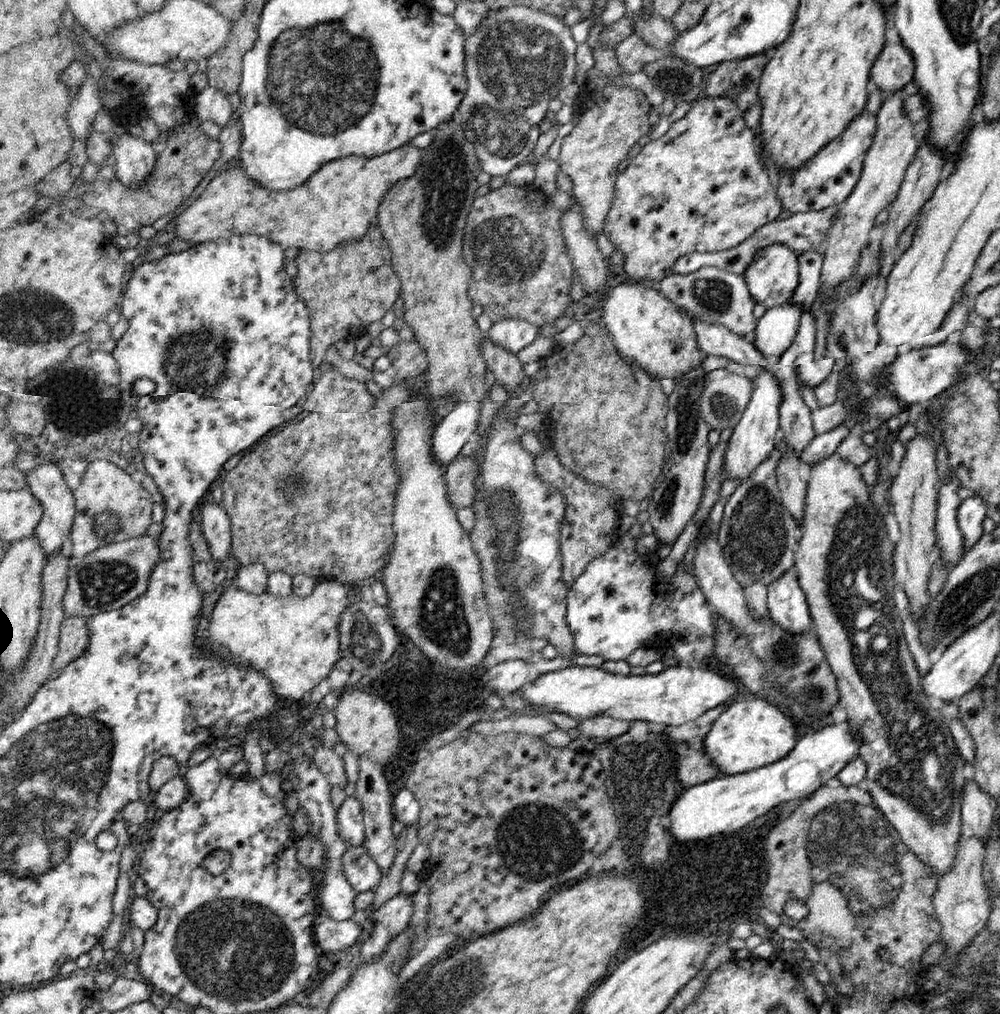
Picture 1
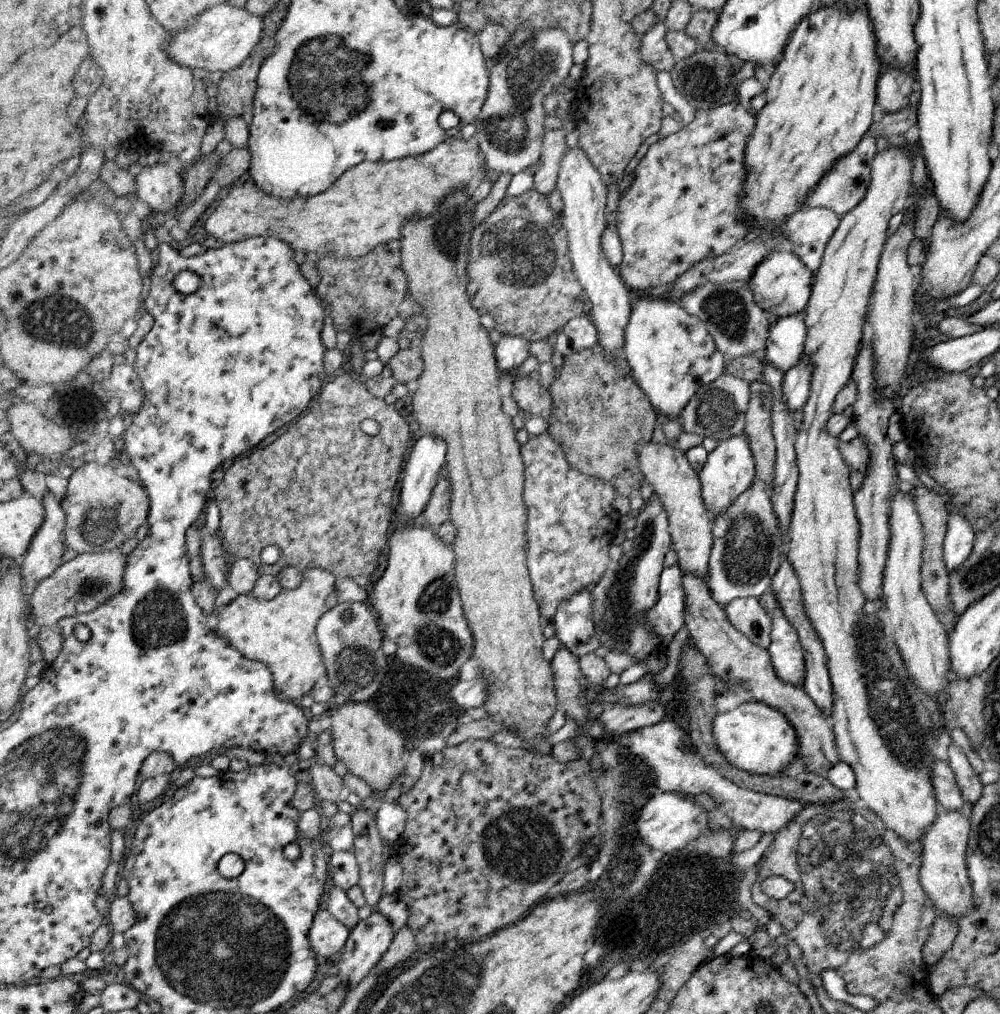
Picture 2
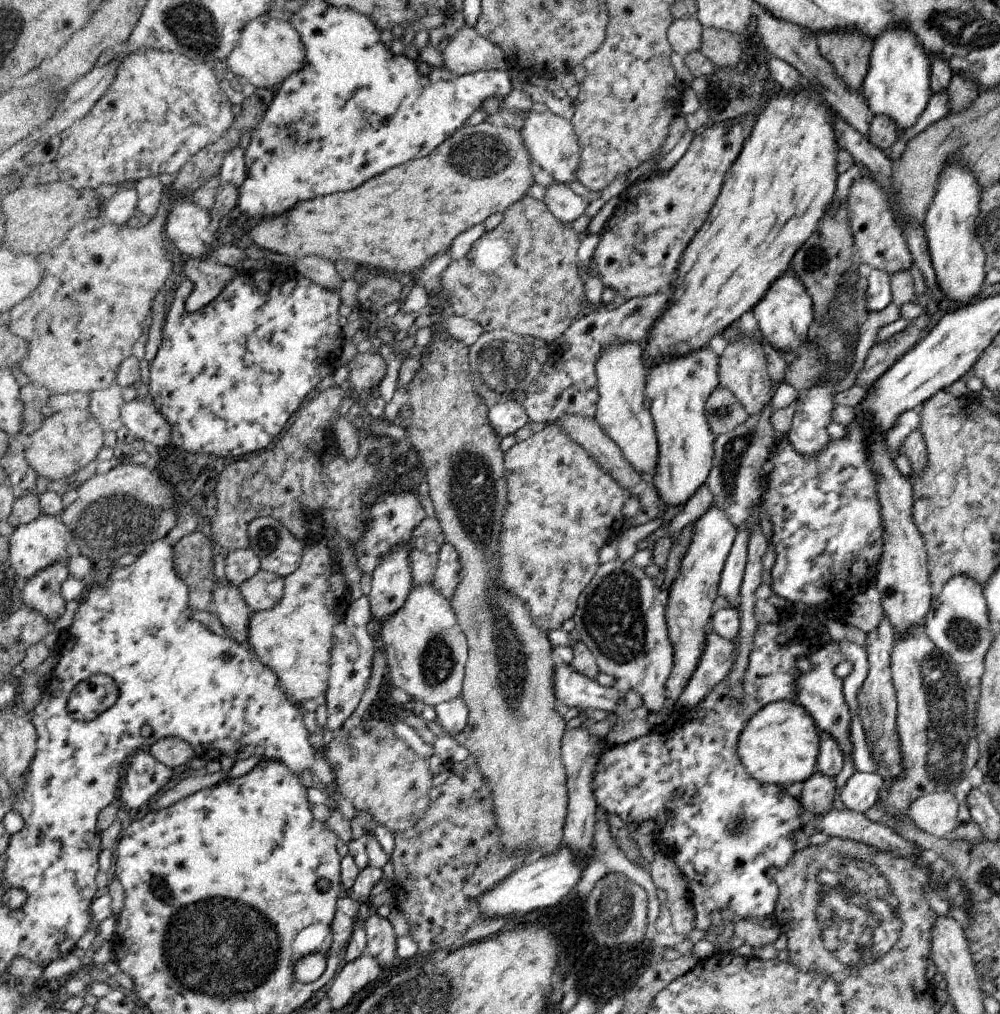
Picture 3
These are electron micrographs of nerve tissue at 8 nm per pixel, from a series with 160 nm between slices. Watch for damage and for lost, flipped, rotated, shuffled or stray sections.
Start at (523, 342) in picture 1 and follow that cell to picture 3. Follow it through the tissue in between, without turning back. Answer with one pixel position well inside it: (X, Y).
(506, 419)

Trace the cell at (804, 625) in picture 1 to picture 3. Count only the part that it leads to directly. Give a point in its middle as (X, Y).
(820, 691)

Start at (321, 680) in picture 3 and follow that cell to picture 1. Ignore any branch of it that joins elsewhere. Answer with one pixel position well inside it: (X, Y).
(294, 641)

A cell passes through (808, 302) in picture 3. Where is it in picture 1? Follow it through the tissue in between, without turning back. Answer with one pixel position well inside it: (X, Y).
(773, 280)

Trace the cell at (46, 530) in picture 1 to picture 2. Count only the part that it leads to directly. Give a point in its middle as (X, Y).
(47, 556)

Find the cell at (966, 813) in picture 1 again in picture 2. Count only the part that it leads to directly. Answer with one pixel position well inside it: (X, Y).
(949, 797)

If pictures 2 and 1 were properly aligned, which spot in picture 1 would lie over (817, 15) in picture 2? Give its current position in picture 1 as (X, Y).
(806, 16)

